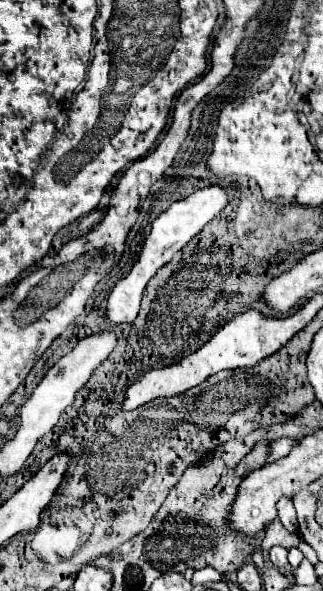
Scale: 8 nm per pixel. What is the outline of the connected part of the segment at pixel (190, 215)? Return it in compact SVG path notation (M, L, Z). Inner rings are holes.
M209 185L205 189L197 189L193 195L189 195L187 199L175 201L165 213L161 213L155 221L153 221L153 229L149 233L149 237L145 239L139 259L133 265L131 273L121 279L109 293L107 299L107 311L105 311L105 319L113 325L123 325L123 323L133 323L137 313L139 313L139 305L141 305L141 297L143 291L149 283L149 279L165 265L171 261L171 257L181 251L217 213L221 213L227 205L227 193L223 187L219 185Z

